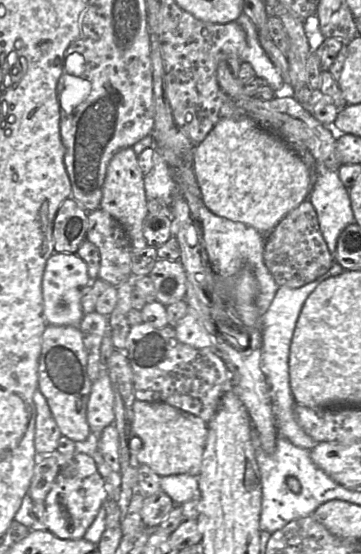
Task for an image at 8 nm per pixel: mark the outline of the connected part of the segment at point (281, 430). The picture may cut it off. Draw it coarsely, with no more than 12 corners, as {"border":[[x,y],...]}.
{"border":[[334,261],[302,287],[280,286],[262,316],[261,369],[276,428],[293,445],[315,442],[294,418],[291,342],[308,296],[345,269]]}

